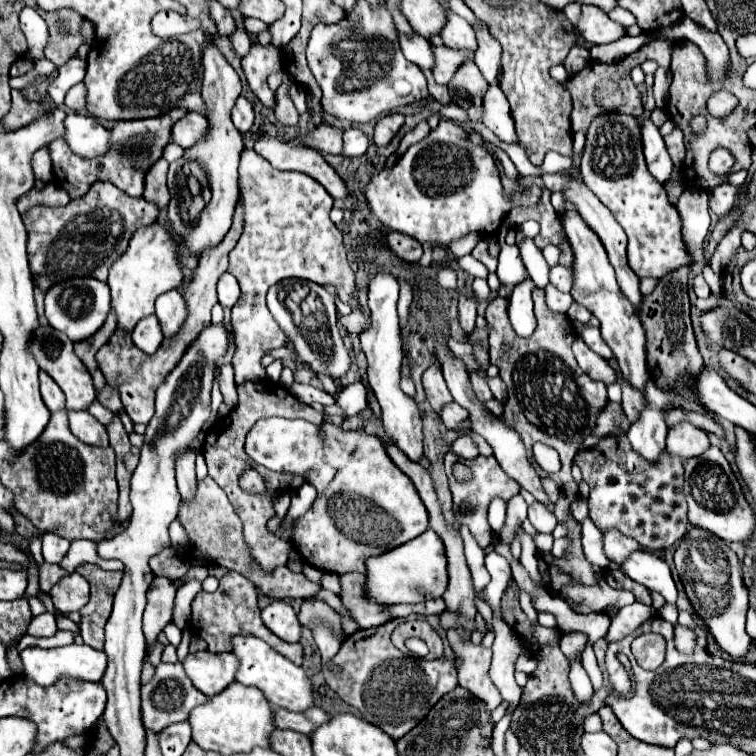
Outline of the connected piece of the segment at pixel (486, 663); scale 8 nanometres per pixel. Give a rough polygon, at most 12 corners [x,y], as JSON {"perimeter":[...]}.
{"perimeter":[[447,630],[459,684],[489,710],[503,698],[489,678],[491,650]]}

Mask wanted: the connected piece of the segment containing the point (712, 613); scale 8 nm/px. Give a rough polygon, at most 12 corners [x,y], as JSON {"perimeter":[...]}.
{"perimeter":[[691,526],[675,566],[695,612],[733,660],[751,644],[737,554]]}

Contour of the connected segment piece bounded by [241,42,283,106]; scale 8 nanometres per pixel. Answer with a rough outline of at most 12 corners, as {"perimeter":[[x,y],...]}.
{"perimeter":[[251,44],[241,62],[249,88],[275,106],[267,78],[283,68],[275,46]]}

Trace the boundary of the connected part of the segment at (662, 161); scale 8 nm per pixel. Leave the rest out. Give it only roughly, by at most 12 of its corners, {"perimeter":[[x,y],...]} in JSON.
{"perimeter":[[651,118],[639,122],[647,168],[663,184],[673,162]]}

